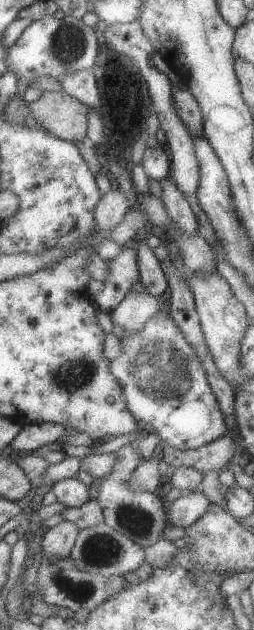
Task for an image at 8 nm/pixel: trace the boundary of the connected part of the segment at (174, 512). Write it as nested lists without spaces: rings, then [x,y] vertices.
[[[204,490],[184,494],[168,505],[169,522],[175,527],[190,528],[208,513],[212,504]]]

